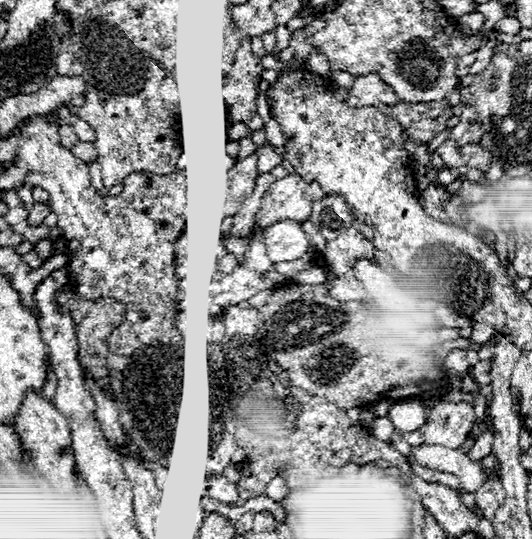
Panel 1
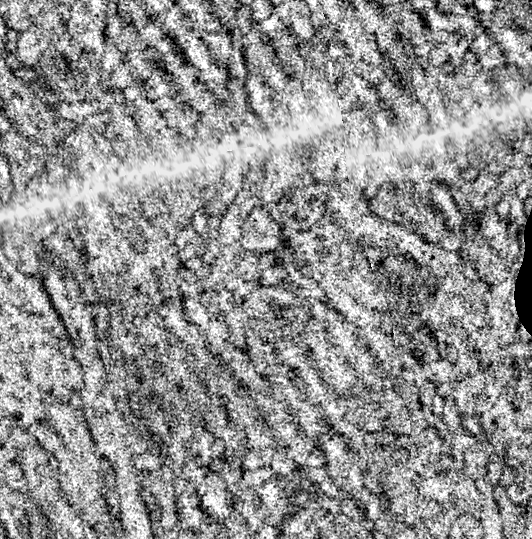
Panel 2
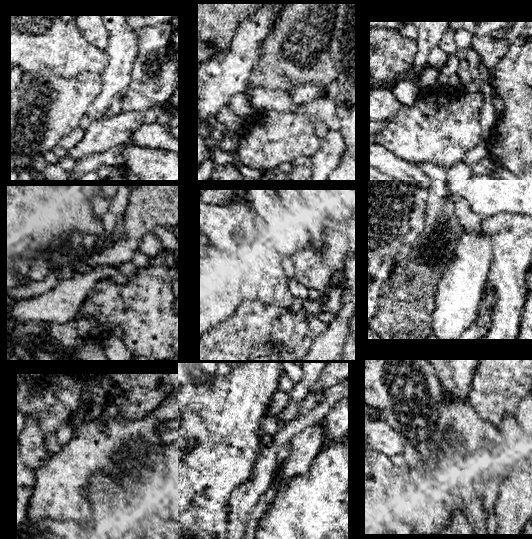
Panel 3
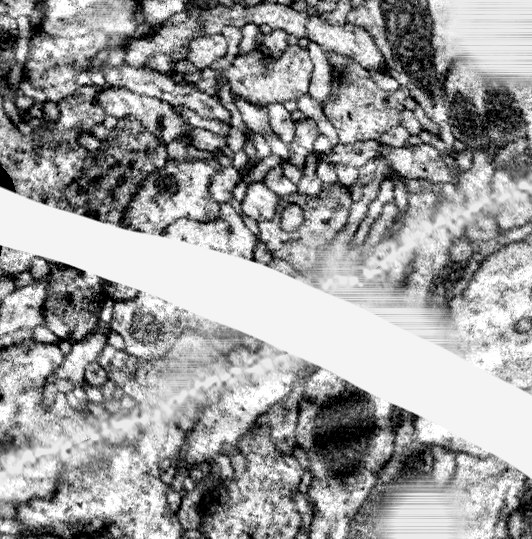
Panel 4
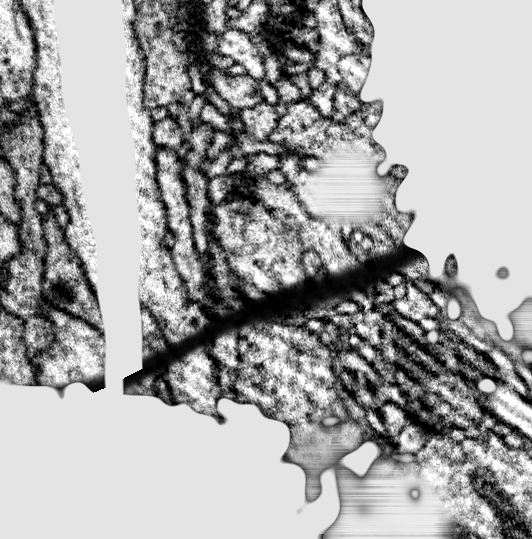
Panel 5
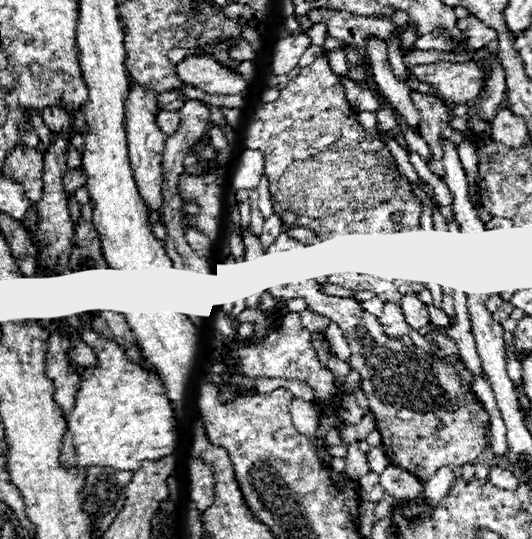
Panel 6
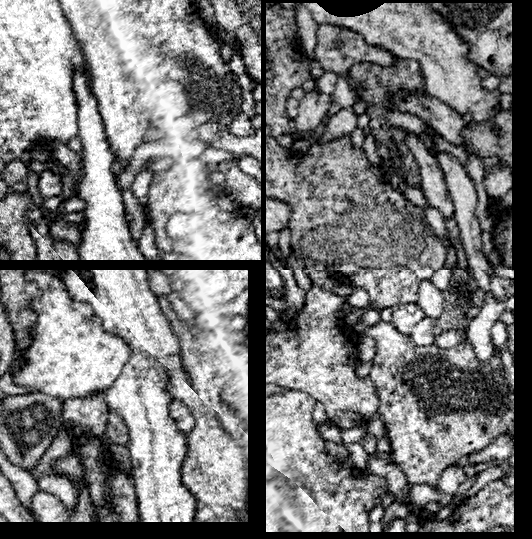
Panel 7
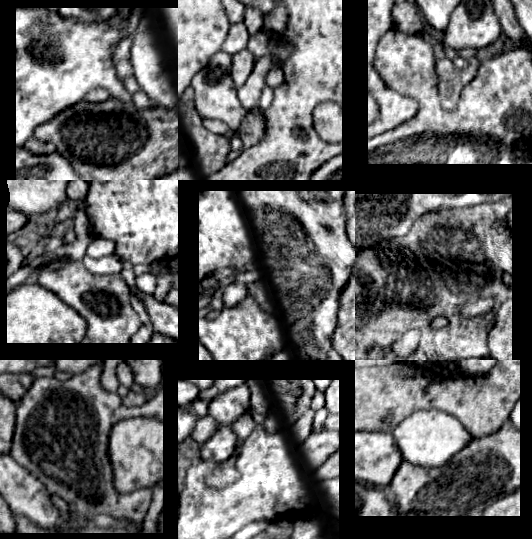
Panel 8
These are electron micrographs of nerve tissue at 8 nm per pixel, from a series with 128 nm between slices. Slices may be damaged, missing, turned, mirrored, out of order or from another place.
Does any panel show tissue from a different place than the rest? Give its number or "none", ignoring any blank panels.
8

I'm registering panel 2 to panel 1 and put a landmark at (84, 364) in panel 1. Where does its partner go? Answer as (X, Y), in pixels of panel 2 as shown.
(105, 365)

